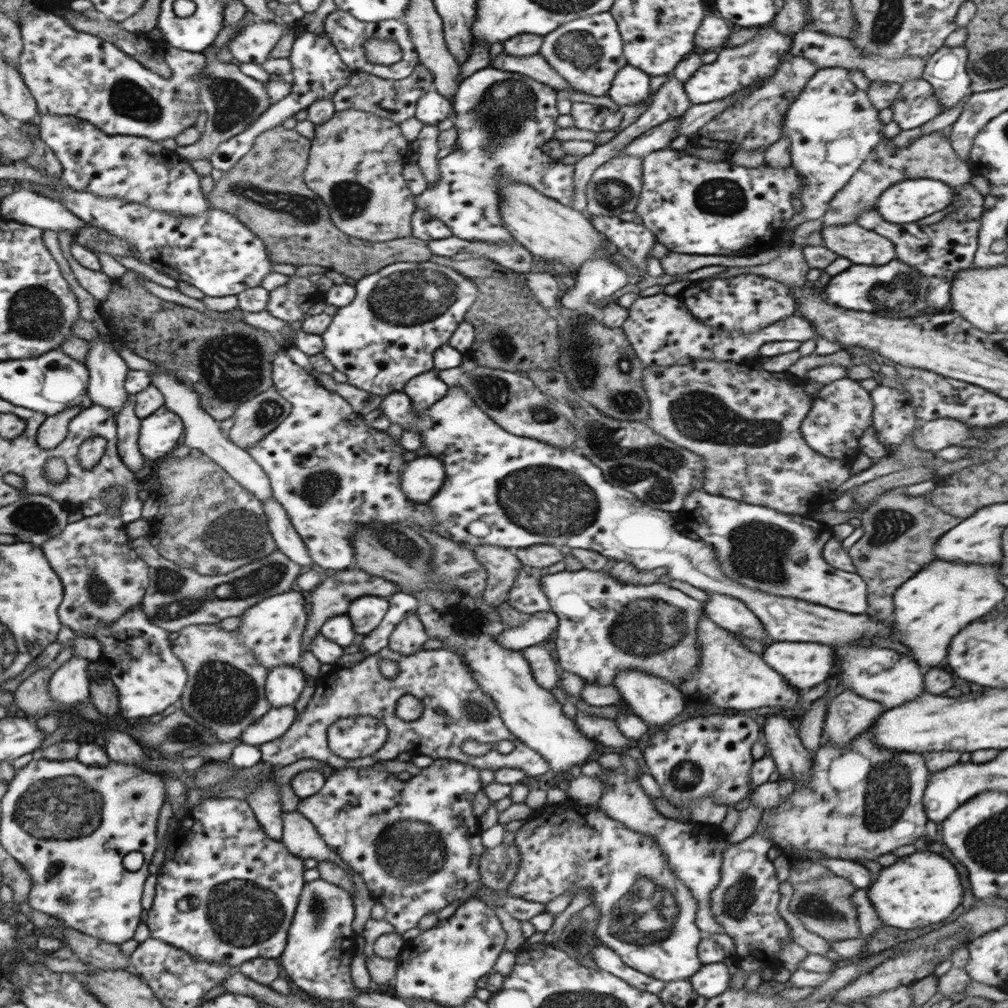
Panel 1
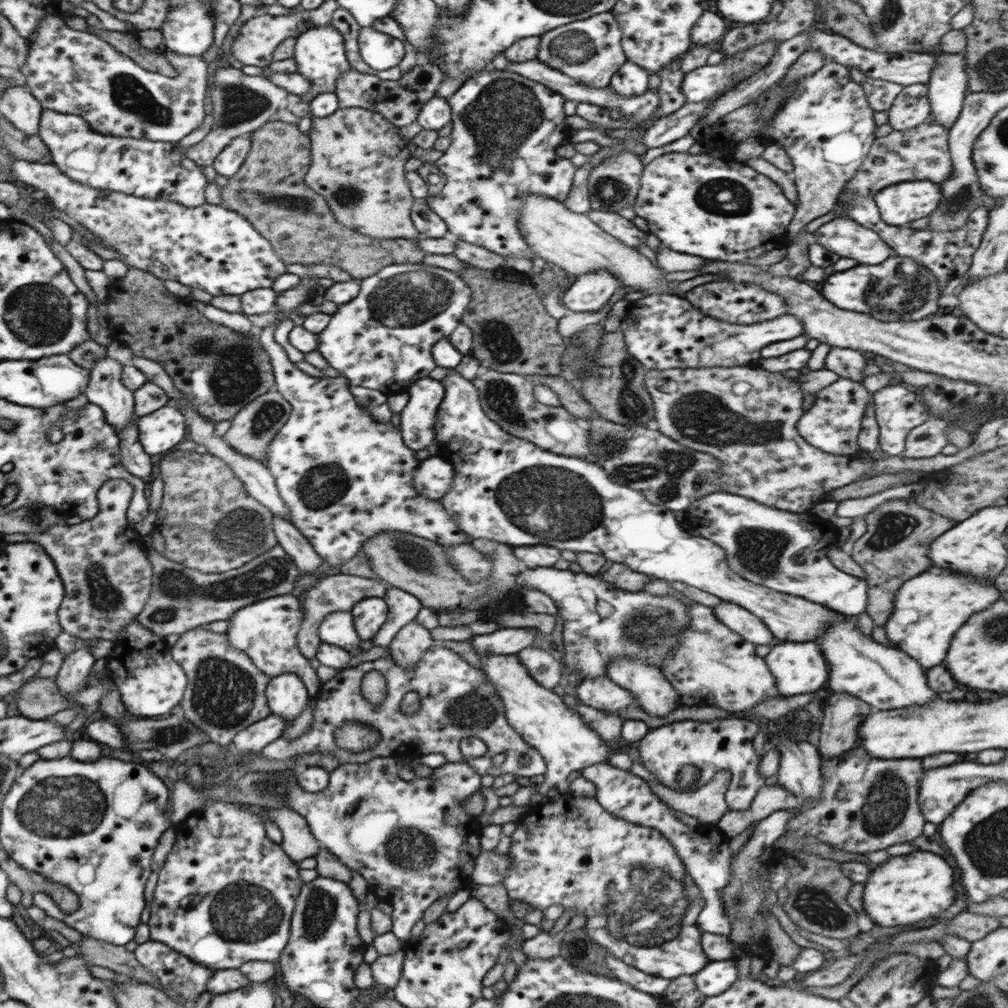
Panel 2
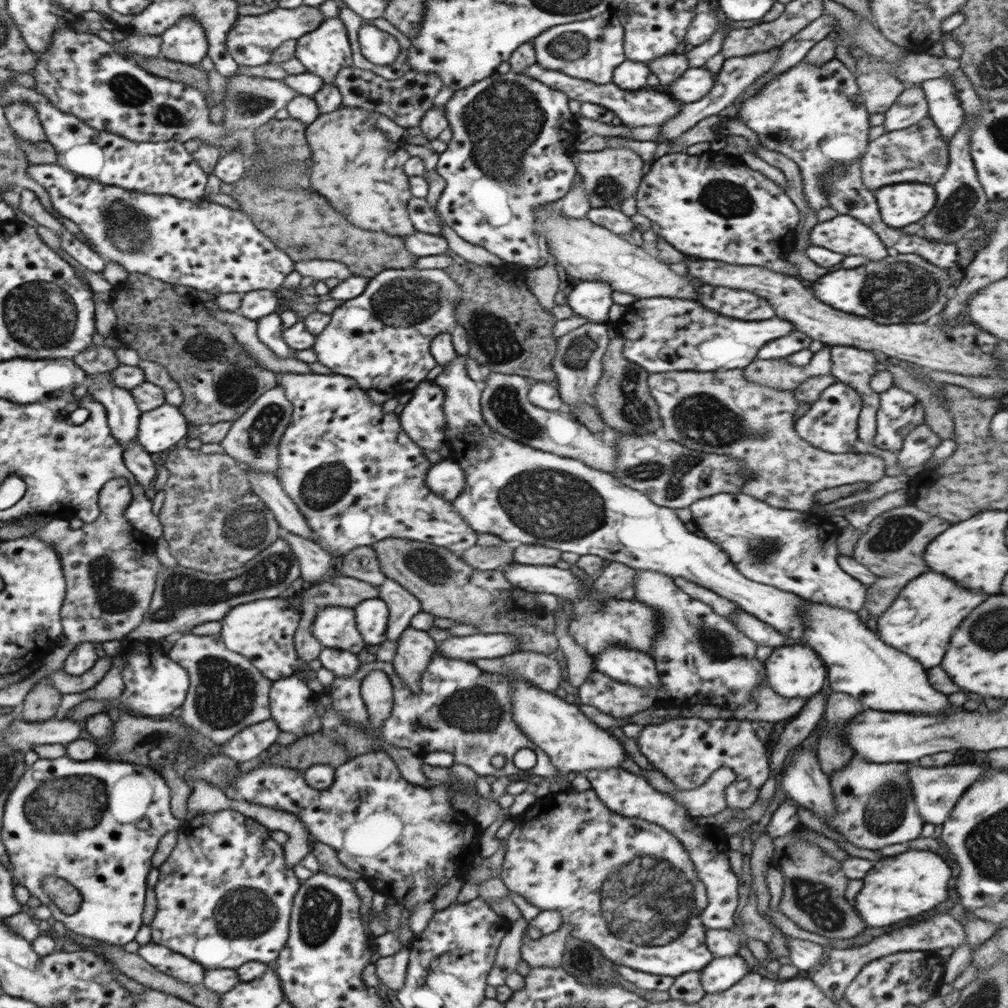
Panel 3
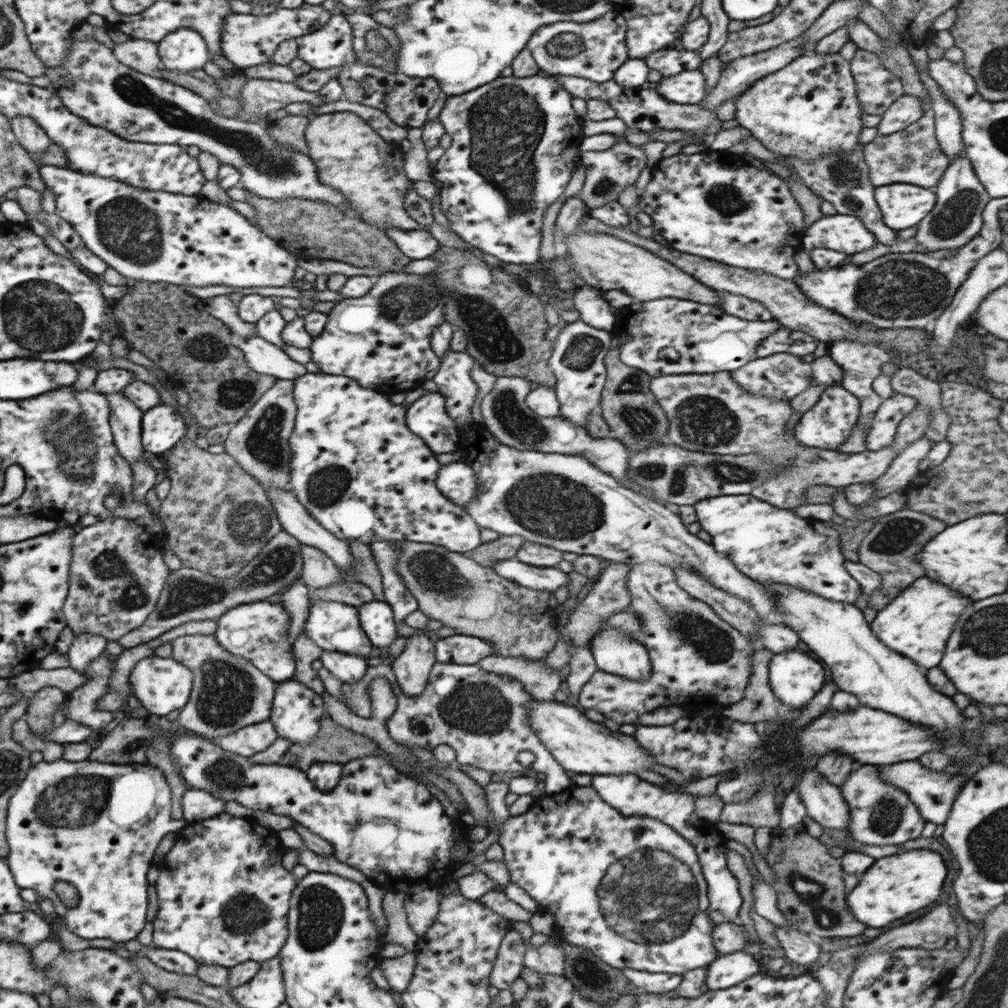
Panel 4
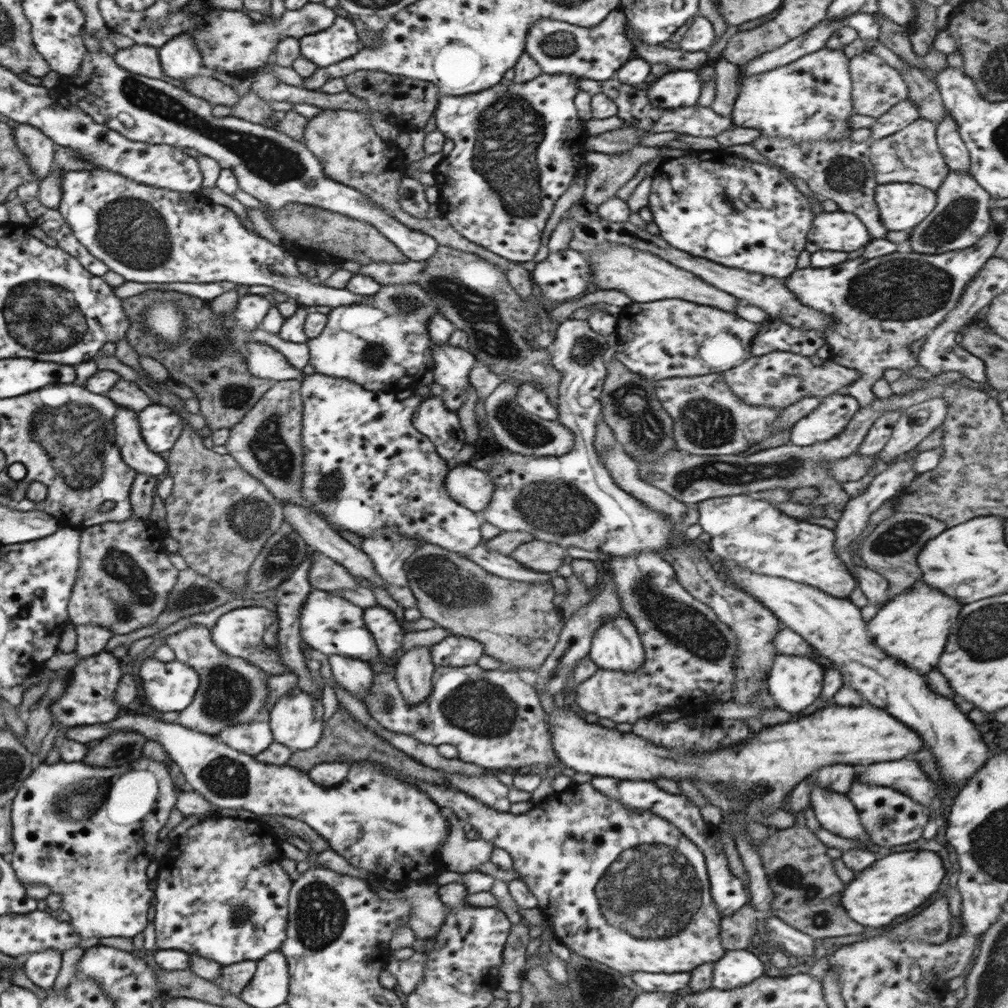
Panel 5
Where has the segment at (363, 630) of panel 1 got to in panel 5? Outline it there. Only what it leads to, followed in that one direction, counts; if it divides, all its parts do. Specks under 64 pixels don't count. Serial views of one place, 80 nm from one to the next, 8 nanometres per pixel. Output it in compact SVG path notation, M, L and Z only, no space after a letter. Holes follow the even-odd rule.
M379 604L365 608L364 614L364 623L374 637L381 659L394 663L405 634L401 625L390 610Z

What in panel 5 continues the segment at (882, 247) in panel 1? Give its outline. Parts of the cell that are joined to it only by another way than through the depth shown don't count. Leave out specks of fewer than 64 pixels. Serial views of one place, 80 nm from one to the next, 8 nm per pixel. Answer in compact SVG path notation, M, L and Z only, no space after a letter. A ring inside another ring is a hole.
M837 210L823 211L815 216L807 234L805 250L810 253L826 249L836 252L854 252L870 242L866 226L858 216Z

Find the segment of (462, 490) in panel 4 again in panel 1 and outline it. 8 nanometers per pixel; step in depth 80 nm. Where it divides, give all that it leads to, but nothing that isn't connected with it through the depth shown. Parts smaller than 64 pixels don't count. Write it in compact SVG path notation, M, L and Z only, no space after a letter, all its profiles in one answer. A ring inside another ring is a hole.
M430 455L416 457L406 467L402 470L402 492L414 502L427 503L446 480L444 464Z

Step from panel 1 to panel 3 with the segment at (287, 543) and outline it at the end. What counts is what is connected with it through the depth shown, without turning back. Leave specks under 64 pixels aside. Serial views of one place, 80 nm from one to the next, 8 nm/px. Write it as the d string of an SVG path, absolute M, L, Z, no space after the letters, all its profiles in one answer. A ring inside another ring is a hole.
M282 531L281 537L288 543L295 557L298 559L301 577L307 582L322 582L324 574L330 568L332 556L317 542L303 536Z

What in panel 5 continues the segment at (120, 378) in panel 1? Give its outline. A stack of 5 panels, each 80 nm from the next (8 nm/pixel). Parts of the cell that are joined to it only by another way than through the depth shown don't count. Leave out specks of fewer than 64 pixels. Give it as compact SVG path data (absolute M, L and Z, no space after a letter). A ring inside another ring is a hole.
M118 406L114 416L115 443L119 446L122 460L137 474L160 476L167 473L167 461L147 447L134 410Z

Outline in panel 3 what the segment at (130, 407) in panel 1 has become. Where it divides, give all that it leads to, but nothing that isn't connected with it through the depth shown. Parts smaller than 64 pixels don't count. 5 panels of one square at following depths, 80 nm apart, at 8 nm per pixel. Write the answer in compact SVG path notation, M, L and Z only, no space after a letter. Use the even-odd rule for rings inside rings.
M134 439L123 450L123 461L128 471L130 471L142 488L148 489L150 483L156 480L156 466L150 457L150 453L137 439Z

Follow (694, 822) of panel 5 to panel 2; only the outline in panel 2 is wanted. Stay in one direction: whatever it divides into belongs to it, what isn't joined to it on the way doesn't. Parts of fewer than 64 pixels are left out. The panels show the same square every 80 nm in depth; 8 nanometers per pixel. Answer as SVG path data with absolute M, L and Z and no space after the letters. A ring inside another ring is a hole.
M598 763L583 768L581 772L584 778L596 785L595 799L606 812L626 822L634 823L634 825L652 828L660 832L660 835L666 836L668 843L676 849L684 869L694 881L694 885L700 889L700 895L704 899L703 909L697 918L699 929L710 934L730 935L732 922L725 914L722 894L724 894L724 888L733 879L730 875L732 856L727 842L728 838L722 836L716 824L695 828L686 826L675 816L674 810L652 792L649 784L642 777L631 773L630 770L625 771L610 766L608 763Z

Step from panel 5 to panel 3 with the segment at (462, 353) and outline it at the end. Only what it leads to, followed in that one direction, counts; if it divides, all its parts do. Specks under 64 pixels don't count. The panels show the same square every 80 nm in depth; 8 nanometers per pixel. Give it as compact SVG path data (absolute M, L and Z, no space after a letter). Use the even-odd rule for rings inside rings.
M457 355L450 365L442 368L442 373L434 383L445 392L443 408L448 424L445 428L447 440L454 438L464 440L464 436L468 434L472 440L468 442L468 448L464 446L464 450L456 452L458 458L455 462L460 464L460 468L464 471L466 488L451 500L453 509L462 516L472 530L479 534L493 534L499 536L501 540L520 544L546 545L560 552L574 552L580 556L596 555L611 562L621 562L635 570L653 570L674 579L680 576L734 601L742 611L769 624L774 630L792 638L796 643L804 640L805 618L800 615L798 608L805 604L805 599L746 578L734 568L726 551L706 537L688 531L674 509L654 504L646 493L625 486L610 473L591 468L581 460L539 451L496 432L482 418L482 386L470 379L466 360L468 356ZM472 450L478 450L478 466L470 466L470 462L462 458L468 456L468 452Z

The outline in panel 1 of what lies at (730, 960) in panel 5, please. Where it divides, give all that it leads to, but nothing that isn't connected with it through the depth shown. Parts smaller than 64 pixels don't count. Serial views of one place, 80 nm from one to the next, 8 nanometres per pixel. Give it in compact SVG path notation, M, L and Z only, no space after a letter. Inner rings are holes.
M721 961L702 966L689 978L689 981L700 996L710 999L730 988L732 975L733 967L730 963Z

